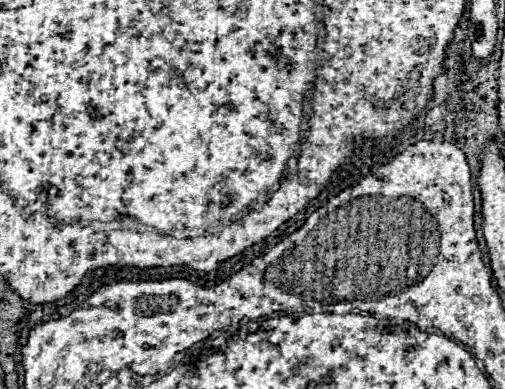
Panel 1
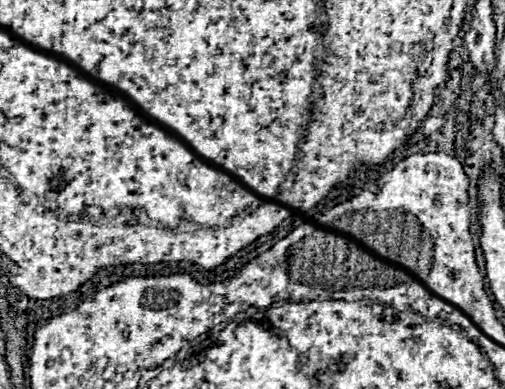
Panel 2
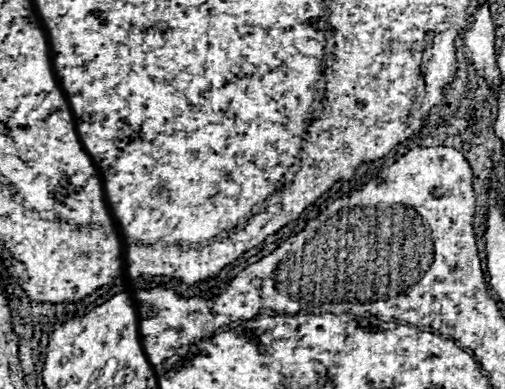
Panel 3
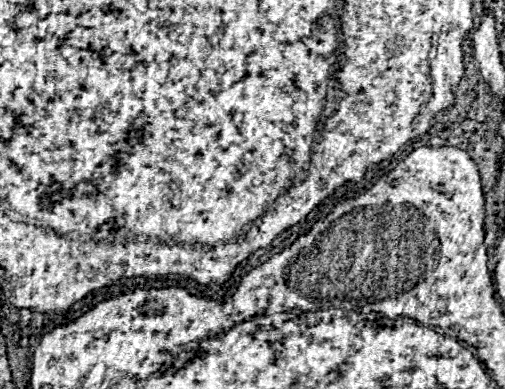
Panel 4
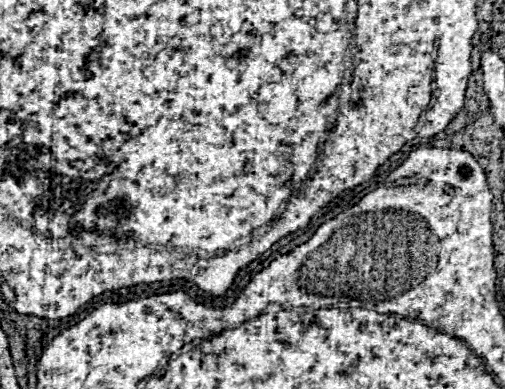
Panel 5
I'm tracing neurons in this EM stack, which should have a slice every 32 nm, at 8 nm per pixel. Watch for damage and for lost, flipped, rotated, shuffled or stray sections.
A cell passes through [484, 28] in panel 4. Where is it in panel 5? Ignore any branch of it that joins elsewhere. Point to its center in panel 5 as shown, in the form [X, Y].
[495, 71]

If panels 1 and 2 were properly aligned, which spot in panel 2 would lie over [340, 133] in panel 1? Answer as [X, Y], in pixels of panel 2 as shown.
[333, 144]

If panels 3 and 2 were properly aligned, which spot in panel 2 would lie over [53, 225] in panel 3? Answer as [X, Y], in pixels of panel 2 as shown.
[45, 221]

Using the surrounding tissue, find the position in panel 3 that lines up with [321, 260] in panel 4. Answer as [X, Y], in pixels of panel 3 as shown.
[314, 262]

